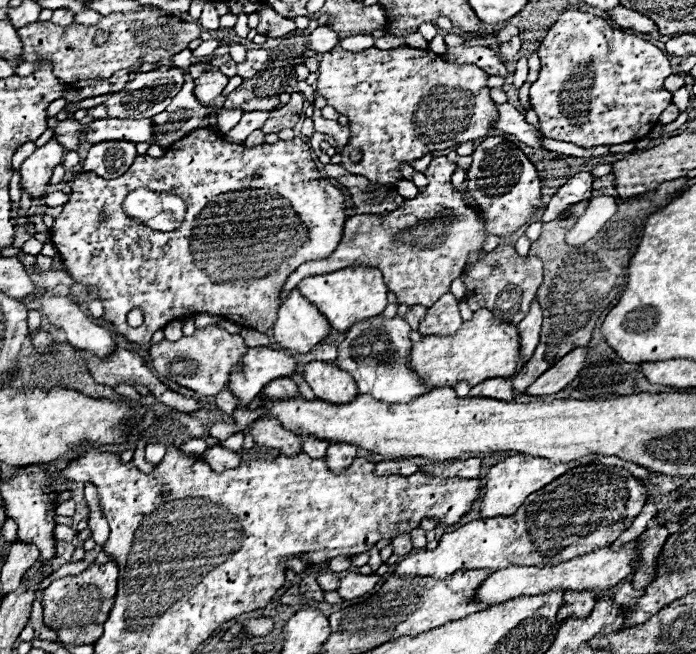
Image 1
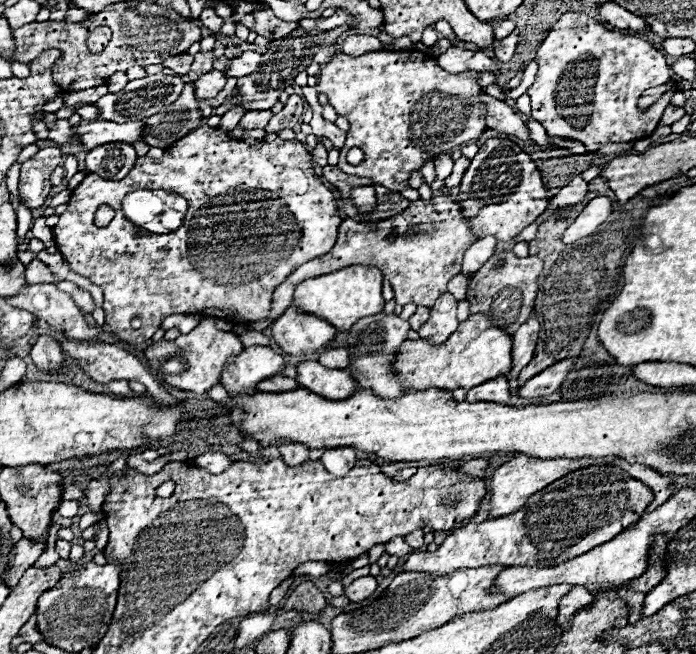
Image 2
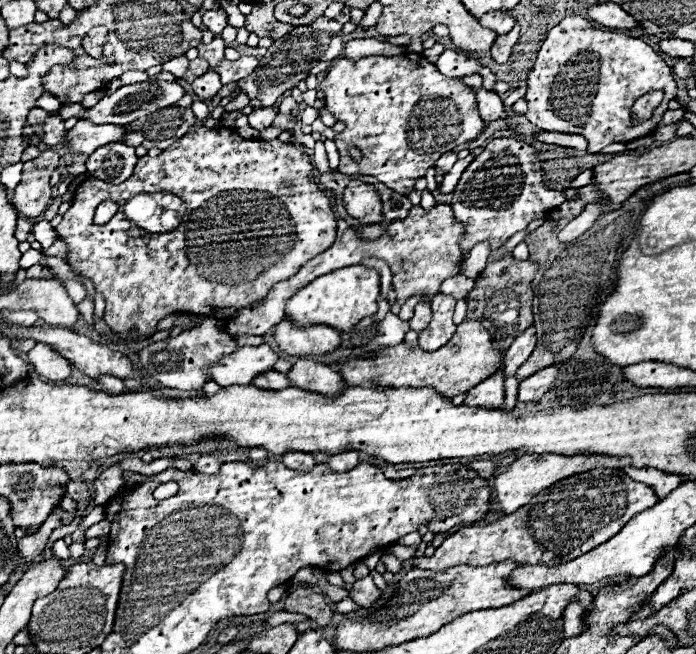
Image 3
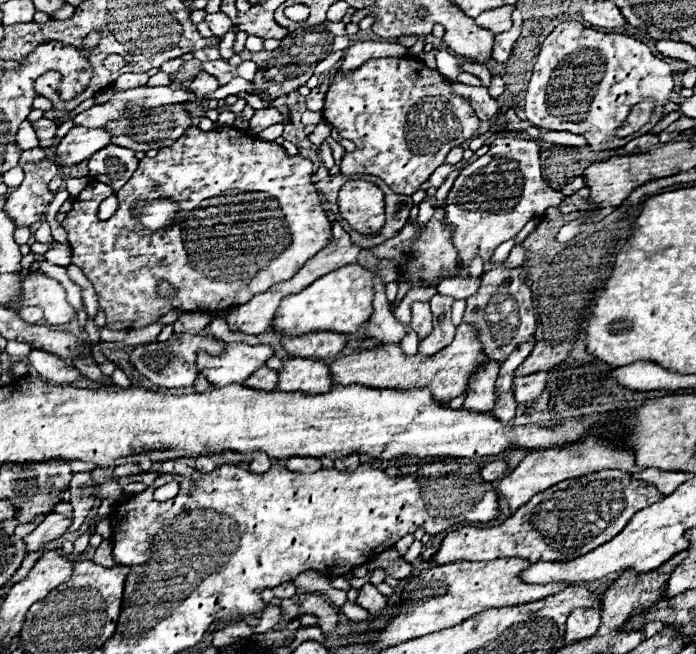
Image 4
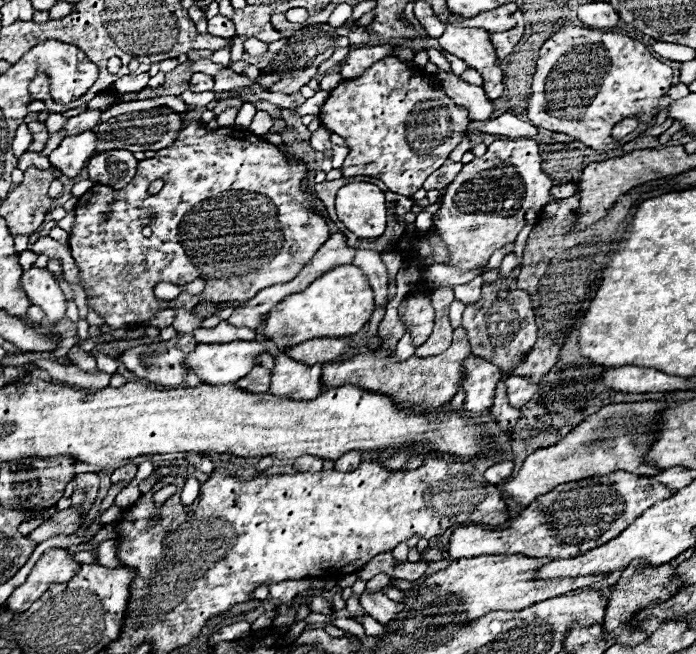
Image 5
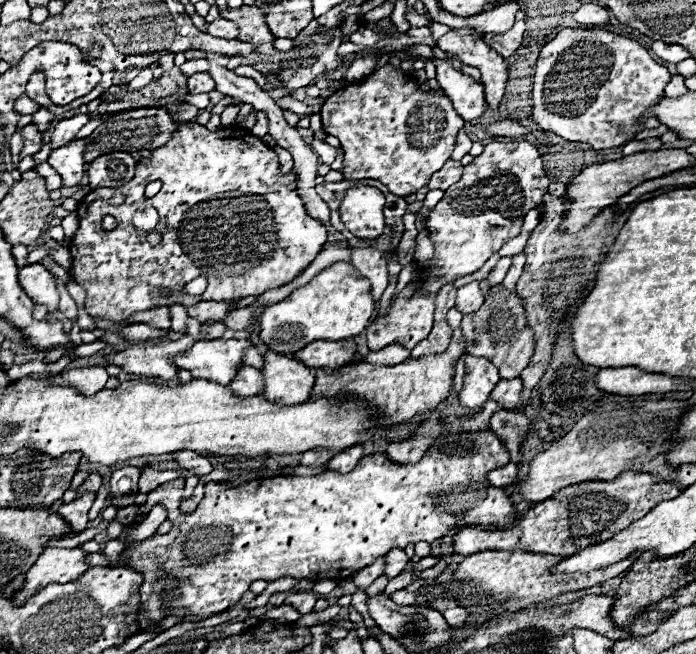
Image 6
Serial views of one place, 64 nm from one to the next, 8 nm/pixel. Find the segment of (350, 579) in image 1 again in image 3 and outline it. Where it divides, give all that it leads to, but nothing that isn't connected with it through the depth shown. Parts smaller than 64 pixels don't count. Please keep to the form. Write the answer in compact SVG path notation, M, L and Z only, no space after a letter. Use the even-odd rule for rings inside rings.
M364 576L364 578L360 578L360 580L352 586L350 598L352 598L358 606L362 606L362 608L374 606L374 604L378 602L378 598L380 598L380 590L378 590L376 584L372 582L372 576Z

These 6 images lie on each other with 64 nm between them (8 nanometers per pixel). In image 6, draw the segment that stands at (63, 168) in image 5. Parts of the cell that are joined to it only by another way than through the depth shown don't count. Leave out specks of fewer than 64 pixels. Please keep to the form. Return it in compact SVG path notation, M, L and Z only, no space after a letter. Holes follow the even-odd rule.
M76 140L50 154L48 164L62 176L62 186L72 188L72 186L80 184L80 180L84 176L84 172L82 172L84 150L86 150L86 140Z

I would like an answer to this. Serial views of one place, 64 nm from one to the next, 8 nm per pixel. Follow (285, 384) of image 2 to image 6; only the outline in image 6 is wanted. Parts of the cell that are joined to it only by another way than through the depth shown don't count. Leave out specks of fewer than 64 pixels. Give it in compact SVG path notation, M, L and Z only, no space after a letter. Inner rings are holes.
M242 366L238 374L234 376L234 382L228 384L234 396L246 398L246 396L256 396L262 392L262 372L252 368L252 366Z

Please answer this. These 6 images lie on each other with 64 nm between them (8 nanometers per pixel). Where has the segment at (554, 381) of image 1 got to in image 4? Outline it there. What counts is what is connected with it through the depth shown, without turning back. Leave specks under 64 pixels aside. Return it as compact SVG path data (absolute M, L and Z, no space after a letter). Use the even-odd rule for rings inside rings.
M538 372L538 374L530 374L530 376L516 376L514 378L516 404L524 404L524 402L538 398L546 386L546 376L548 376L548 372Z

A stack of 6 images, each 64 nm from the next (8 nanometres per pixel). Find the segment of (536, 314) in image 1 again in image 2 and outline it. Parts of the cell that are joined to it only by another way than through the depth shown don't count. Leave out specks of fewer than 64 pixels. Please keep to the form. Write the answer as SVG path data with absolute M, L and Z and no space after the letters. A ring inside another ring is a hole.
M536 314L530 316L530 320L526 324L522 324L518 328L518 332L514 334L514 350L512 350L512 370L508 374L508 382L510 382L510 392L518 390L518 372L526 366L526 362L530 362L536 342L538 342L538 320Z

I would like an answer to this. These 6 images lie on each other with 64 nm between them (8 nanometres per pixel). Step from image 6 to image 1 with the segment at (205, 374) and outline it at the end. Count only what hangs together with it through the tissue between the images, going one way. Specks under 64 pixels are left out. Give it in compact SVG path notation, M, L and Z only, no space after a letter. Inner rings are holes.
M268 346L248 348L248 352L246 352L244 358L242 358L242 366L238 366L238 370L234 370L234 374L230 374L230 382L228 382L230 392L242 402L240 408L235 410L232 421L239 428L244 428L244 426L259 418L262 413L250 413L250 411L248 411L248 404L252 402L252 398L254 398L256 394L260 394L262 386L266 386L268 382L272 382L272 380L276 380L276 378L282 378L282 376L290 376L292 372L296 372L296 362L294 362L292 354L282 352L282 350L272 350L272 348L268 348Z

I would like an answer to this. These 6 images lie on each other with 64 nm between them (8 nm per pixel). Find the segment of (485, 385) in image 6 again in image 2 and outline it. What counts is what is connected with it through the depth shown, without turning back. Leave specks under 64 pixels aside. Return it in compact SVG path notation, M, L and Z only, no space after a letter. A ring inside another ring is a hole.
M496 376L480 386L468 390L466 402L496 402L502 405L511 405L511 393L508 392L506 376Z

